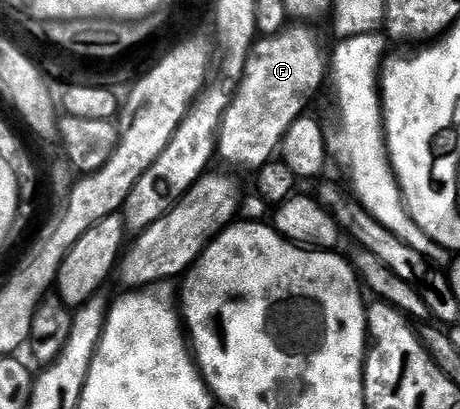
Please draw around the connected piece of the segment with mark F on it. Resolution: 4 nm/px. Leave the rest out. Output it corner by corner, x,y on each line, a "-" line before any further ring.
289,23
277,33
270,33
254,40
253,48
245,64
245,78
233,96
233,101
221,120
221,129
217,132
219,142
219,157
229,165
246,165
250,171
256,171
274,160
280,150
281,140
291,123
306,112
309,100
321,89
321,84
327,81
327,53
321,50
321,41
313,29
308,29
305,23

